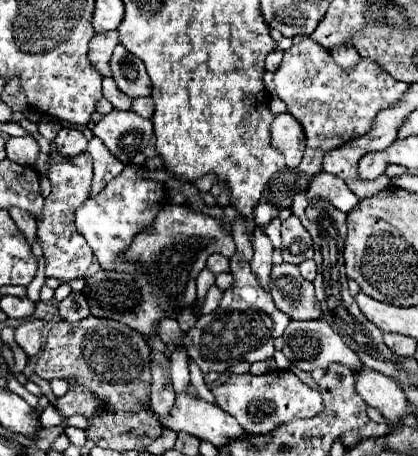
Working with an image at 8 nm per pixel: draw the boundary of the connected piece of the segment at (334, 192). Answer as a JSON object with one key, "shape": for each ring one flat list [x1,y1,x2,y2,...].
{"shape":[[318,172,310,180,306,196,310,202,320,202,320,200,330,202,336,210,346,212,346,214,358,204,358,198,348,190,348,186,340,182,340,178,326,172]]}

